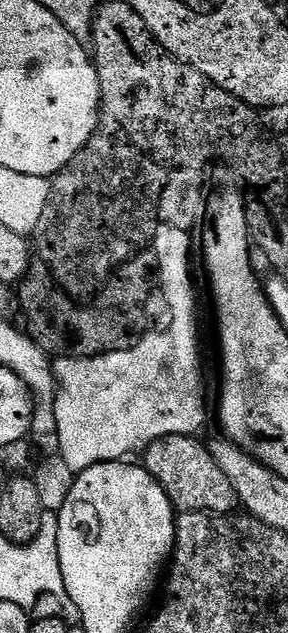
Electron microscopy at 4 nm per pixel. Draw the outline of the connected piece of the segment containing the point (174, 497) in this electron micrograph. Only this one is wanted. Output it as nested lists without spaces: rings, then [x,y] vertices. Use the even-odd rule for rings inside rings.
[[[191,434],[166,436],[154,440],[142,454],[144,469],[158,480],[173,507],[180,512],[227,516],[240,506],[240,497],[234,492],[234,484],[218,468],[218,460],[209,452],[207,445]]]

